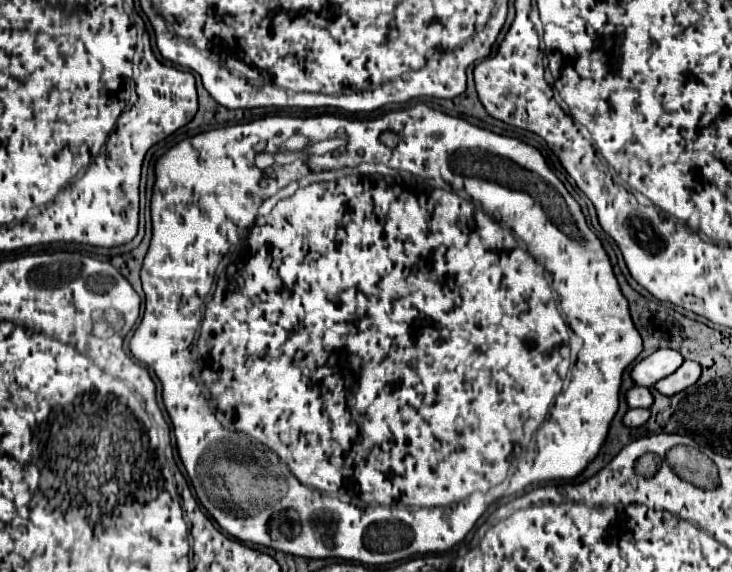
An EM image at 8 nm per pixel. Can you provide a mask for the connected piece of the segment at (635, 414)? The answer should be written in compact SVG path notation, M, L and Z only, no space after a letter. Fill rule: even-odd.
M628 410L622 418L624 426L630 426L630 428L642 426L646 420L648 420L648 410Z

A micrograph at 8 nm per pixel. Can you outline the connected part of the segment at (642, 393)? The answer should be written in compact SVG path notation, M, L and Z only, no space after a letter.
M634 386L626 392L626 402L628 402L628 408L650 408L654 398L652 398L648 388Z

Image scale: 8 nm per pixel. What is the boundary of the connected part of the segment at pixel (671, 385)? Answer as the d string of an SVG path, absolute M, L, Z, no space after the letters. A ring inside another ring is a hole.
M686 360L686 362L682 362L682 366L676 372L672 372L670 376L656 382L654 390L658 390L664 396L674 396L674 394L686 390L688 386L692 386L698 380L698 376L700 376L700 366L692 360Z

